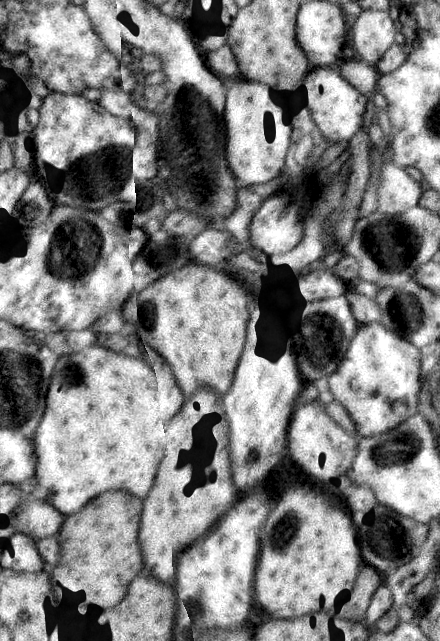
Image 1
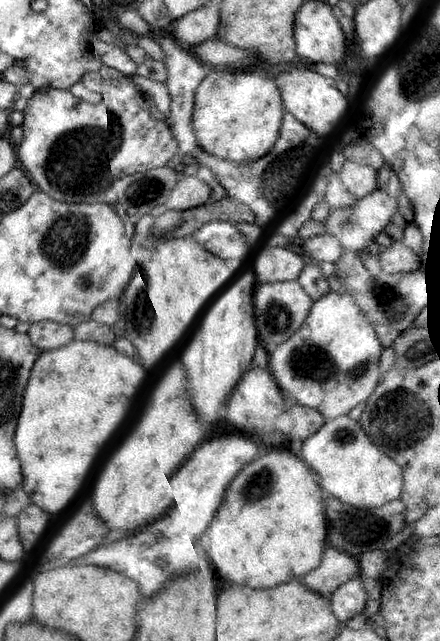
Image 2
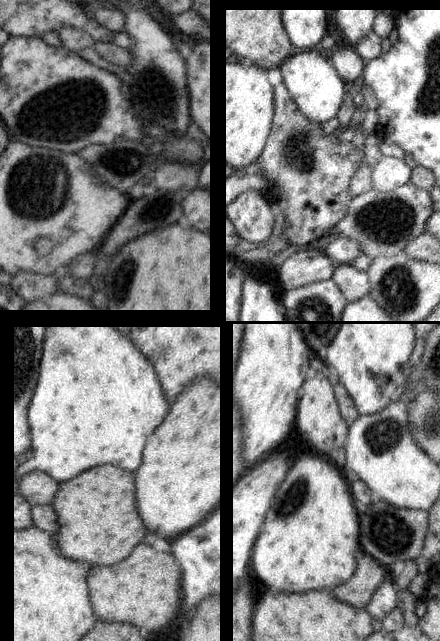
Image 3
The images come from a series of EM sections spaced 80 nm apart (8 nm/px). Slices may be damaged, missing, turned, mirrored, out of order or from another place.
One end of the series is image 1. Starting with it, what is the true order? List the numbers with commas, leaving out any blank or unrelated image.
1, 3, 2

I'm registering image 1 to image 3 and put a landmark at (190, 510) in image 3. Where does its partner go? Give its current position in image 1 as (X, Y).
(194, 514)

